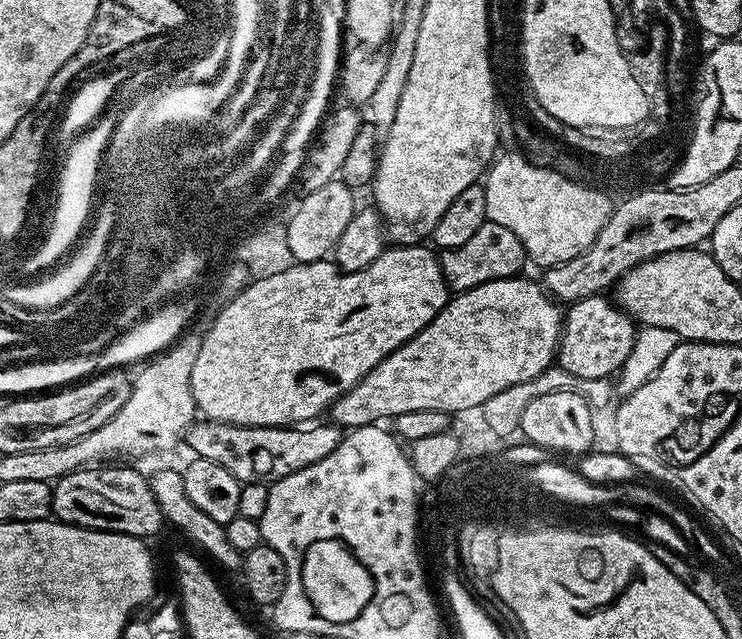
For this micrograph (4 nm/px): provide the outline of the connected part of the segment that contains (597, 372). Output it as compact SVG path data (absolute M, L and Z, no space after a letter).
M607 295L587 296L567 305L562 316L562 327L560 329L560 343L556 345L556 360L560 367L578 379L609 379L615 377L620 367L626 362L626 354L632 352L638 331L637 325L631 316L620 311Z

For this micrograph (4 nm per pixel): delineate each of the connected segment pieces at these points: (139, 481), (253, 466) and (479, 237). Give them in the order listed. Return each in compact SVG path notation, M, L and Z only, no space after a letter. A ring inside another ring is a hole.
M89 466L52 484L52 516L61 524L149 538L166 521L147 475L120 466Z
M200 418L188 428L186 444L196 451L193 453L199 459L218 462L222 470L230 470L230 474L234 474L241 485L264 481L271 485L286 478L286 474L295 474L297 470L306 470L306 466L314 466L314 462L320 462L338 446L342 435L340 425L320 423L324 422L312 422L307 426L263 428Z
M490 219L478 226L477 232L462 246L443 249L439 253L439 258L444 280L448 283L449 289L456 294L477 288L486 282L520 276L524 264L526 265L524 247L518 234L514 234L514 230L509 230L507 226L498 226L498 222Z

